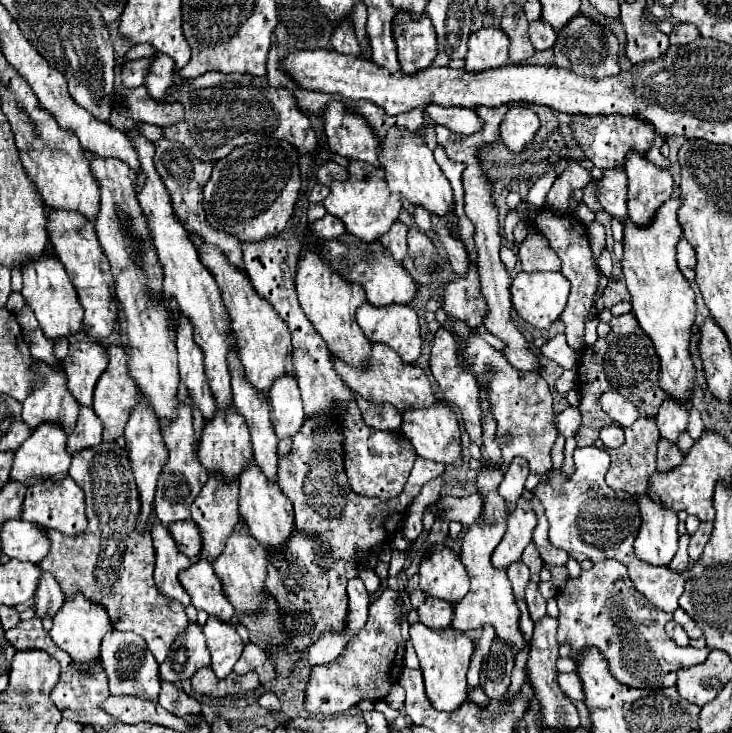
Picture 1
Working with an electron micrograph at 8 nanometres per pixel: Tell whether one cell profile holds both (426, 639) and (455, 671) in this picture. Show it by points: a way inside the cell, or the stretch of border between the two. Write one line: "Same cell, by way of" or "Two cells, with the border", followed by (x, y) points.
Same cell, by way of (450, 648)

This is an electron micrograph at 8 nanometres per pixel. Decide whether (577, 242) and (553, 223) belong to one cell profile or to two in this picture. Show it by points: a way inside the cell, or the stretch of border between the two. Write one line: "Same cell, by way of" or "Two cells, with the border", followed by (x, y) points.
Same cell, by way of (565, 237)

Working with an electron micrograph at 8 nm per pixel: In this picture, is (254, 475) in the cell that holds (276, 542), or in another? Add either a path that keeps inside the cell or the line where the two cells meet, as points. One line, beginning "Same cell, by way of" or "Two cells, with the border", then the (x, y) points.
Same cell, by way of (262, 509)

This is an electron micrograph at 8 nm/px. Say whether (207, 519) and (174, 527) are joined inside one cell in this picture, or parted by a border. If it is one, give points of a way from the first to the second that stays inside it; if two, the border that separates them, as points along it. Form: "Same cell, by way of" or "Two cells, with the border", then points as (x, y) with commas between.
Two cells, with the border (191, 519), (195, 520), (196, 525), (199, 525), (200, 537), (203, 537), (203, 547), (200, 549), (200, 559)

